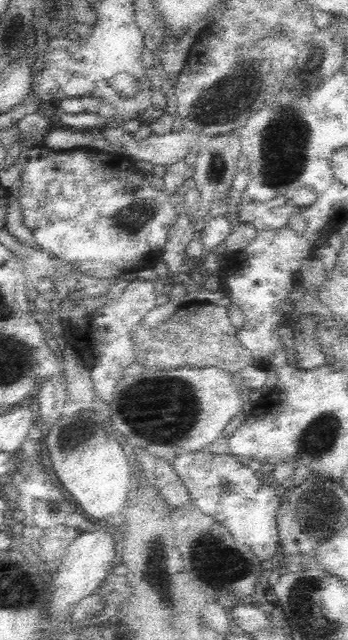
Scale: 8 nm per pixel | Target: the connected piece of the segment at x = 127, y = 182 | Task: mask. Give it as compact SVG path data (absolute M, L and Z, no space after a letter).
M39 144L19 154L17 166L21 177L17 187L22 217L36 239L36 247L64 260L79 275L104 279L153 268L161 261L161 251L169 236L167 233L179 215L200 215L202 194L193 178L184 181L174 192L164 188L158 191L150 187L146 172L138 169L135 161L126 157L121 149L102 153L92 146L86 146L84 149L71 148L56 153L46 151L50 151L50 148Z

